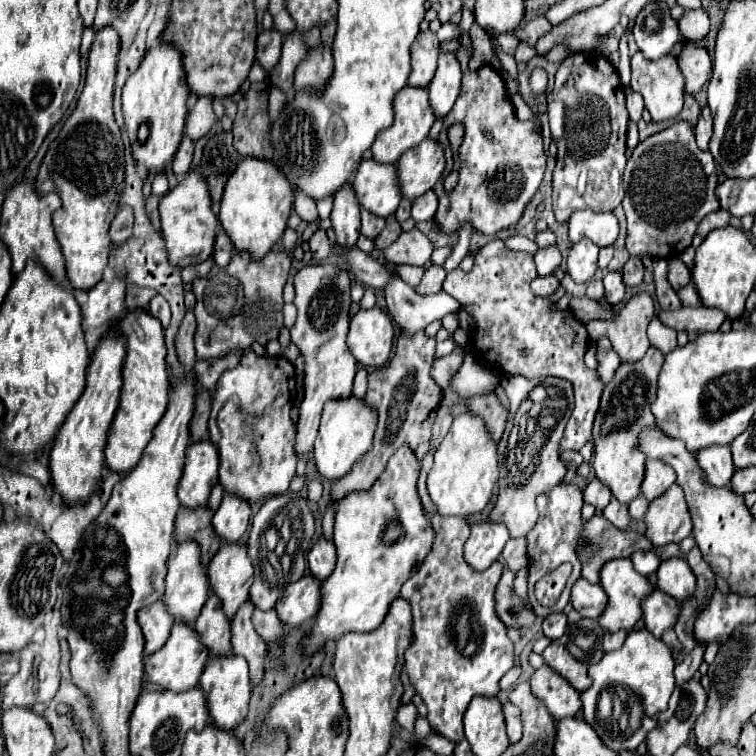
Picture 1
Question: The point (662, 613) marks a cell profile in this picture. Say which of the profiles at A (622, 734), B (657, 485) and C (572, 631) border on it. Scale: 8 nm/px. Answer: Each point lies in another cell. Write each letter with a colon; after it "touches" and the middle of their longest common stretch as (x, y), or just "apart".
A: touches (652, 634)
B: apart
C: apart

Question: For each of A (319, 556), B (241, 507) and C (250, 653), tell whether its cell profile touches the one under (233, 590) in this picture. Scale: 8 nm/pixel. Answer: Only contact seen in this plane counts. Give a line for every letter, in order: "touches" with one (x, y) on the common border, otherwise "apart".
A: apart
B: touches (230, 542)
C: touches (238, 609)

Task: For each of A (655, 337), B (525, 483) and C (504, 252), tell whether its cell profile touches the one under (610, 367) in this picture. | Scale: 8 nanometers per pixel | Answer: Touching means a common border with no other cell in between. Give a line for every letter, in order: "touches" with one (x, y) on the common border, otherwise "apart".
A: apart
B: apart
C: touches (599, 378)

